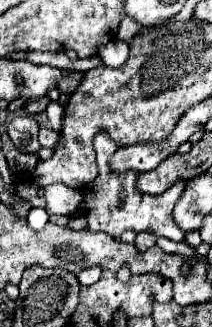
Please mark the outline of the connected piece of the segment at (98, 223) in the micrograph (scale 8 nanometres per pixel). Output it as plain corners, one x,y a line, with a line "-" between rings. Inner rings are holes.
102,135
102,137
95,136
94,148
99,175
98,179
95,179
90,183
90,187
85,189
84,201
81,205
82,212
88,217
90,229
104,231
104,233
108,233
112,237
120,237
126,229
132,229
136,233
138,231
148,231
148,233
154,233
154,235
160,235
160,237
166,237
166,239
172,239
172,241
183,241
185,233
180,227
174,225
172,209
174,209
174,203
178,201
178,197
184,193
186,181
178,181
176,185
166,189
162,195
136,193
136,185
134,185
136,177
138,177
136,171
126,171
122,175
116,175
116,173
108,171
108,161
116,153
118,145
110,137
-
122,189
126,191
124,205
120,205
120,201
118,201

